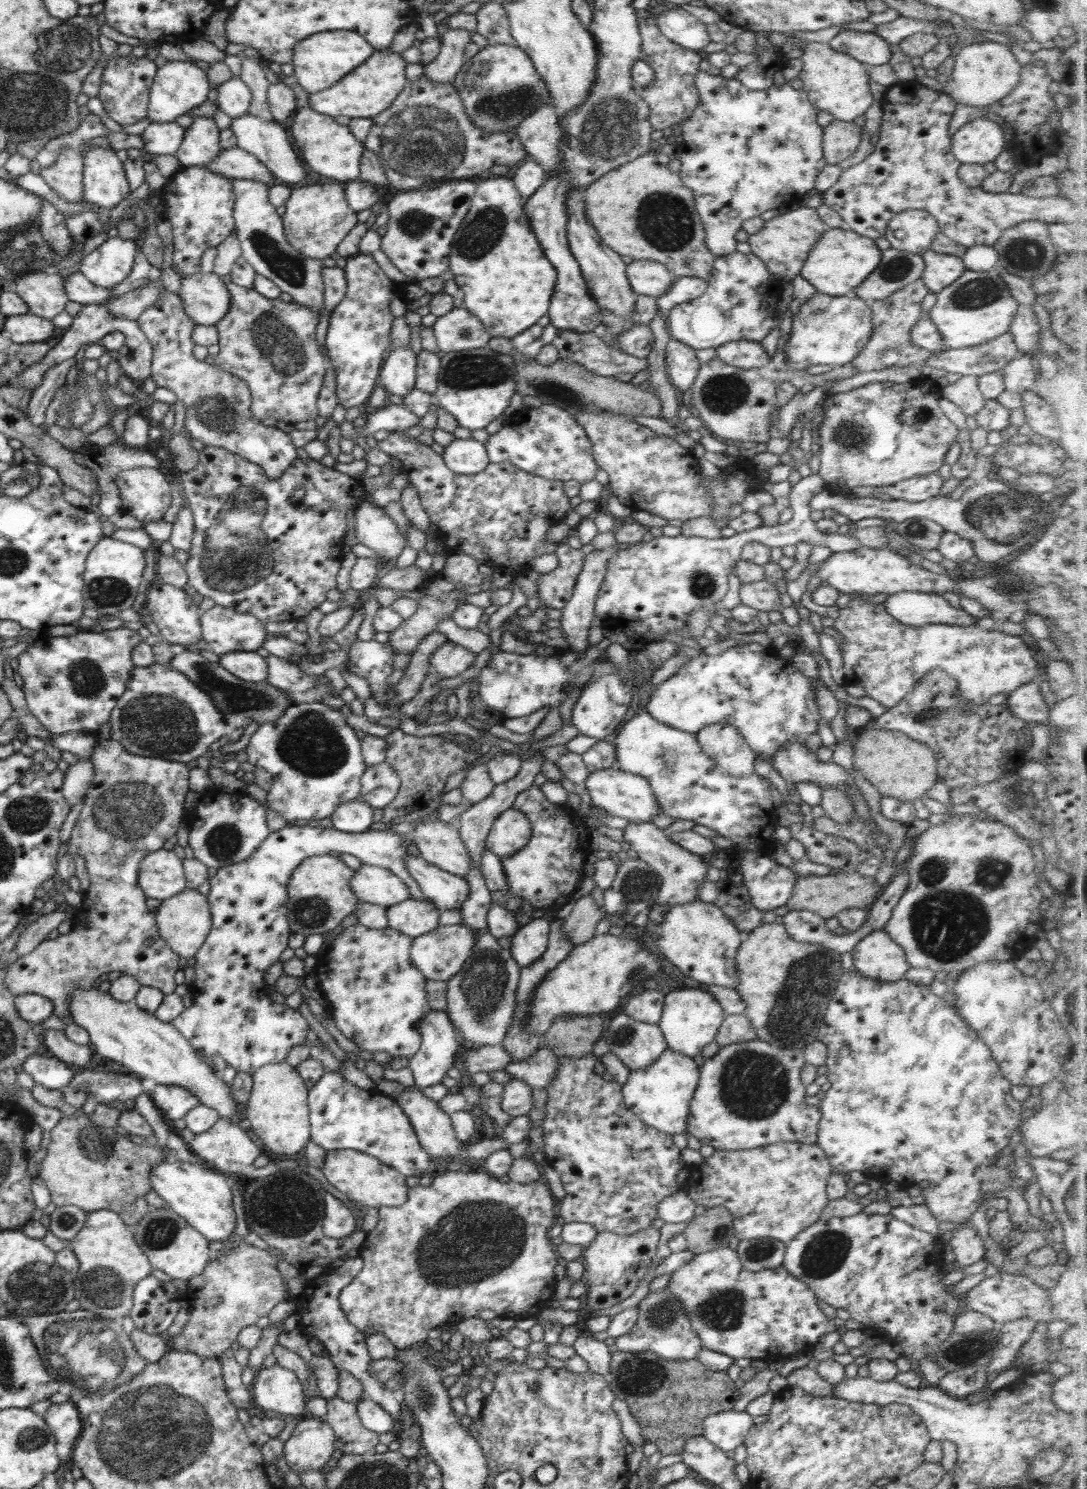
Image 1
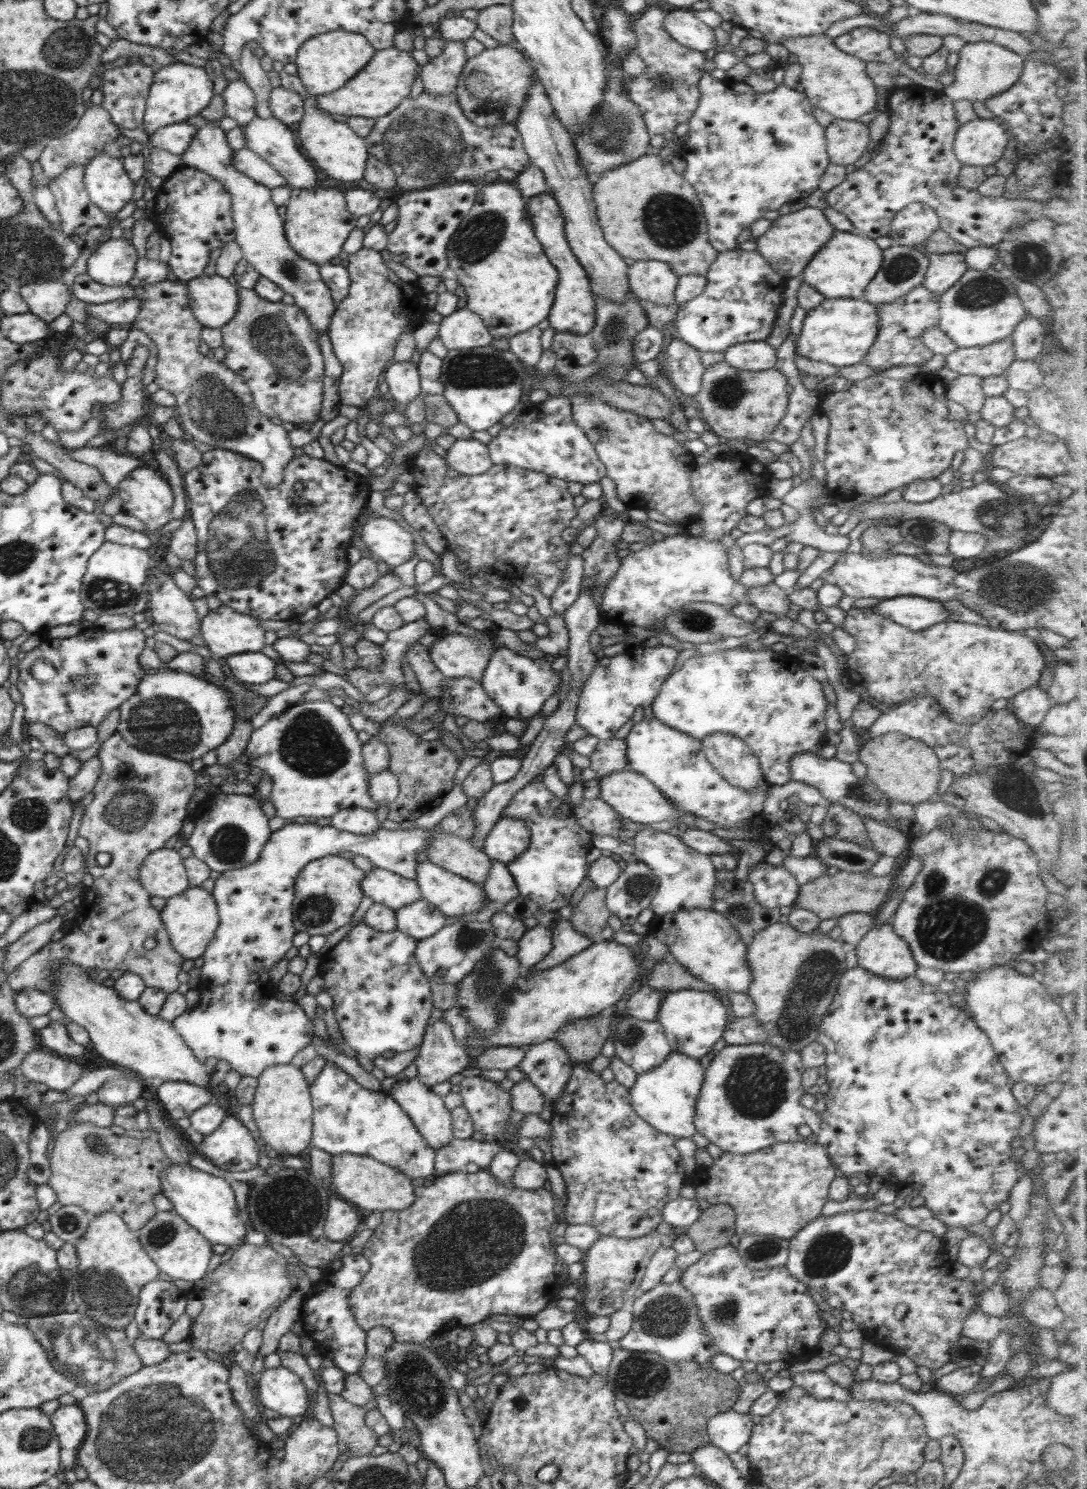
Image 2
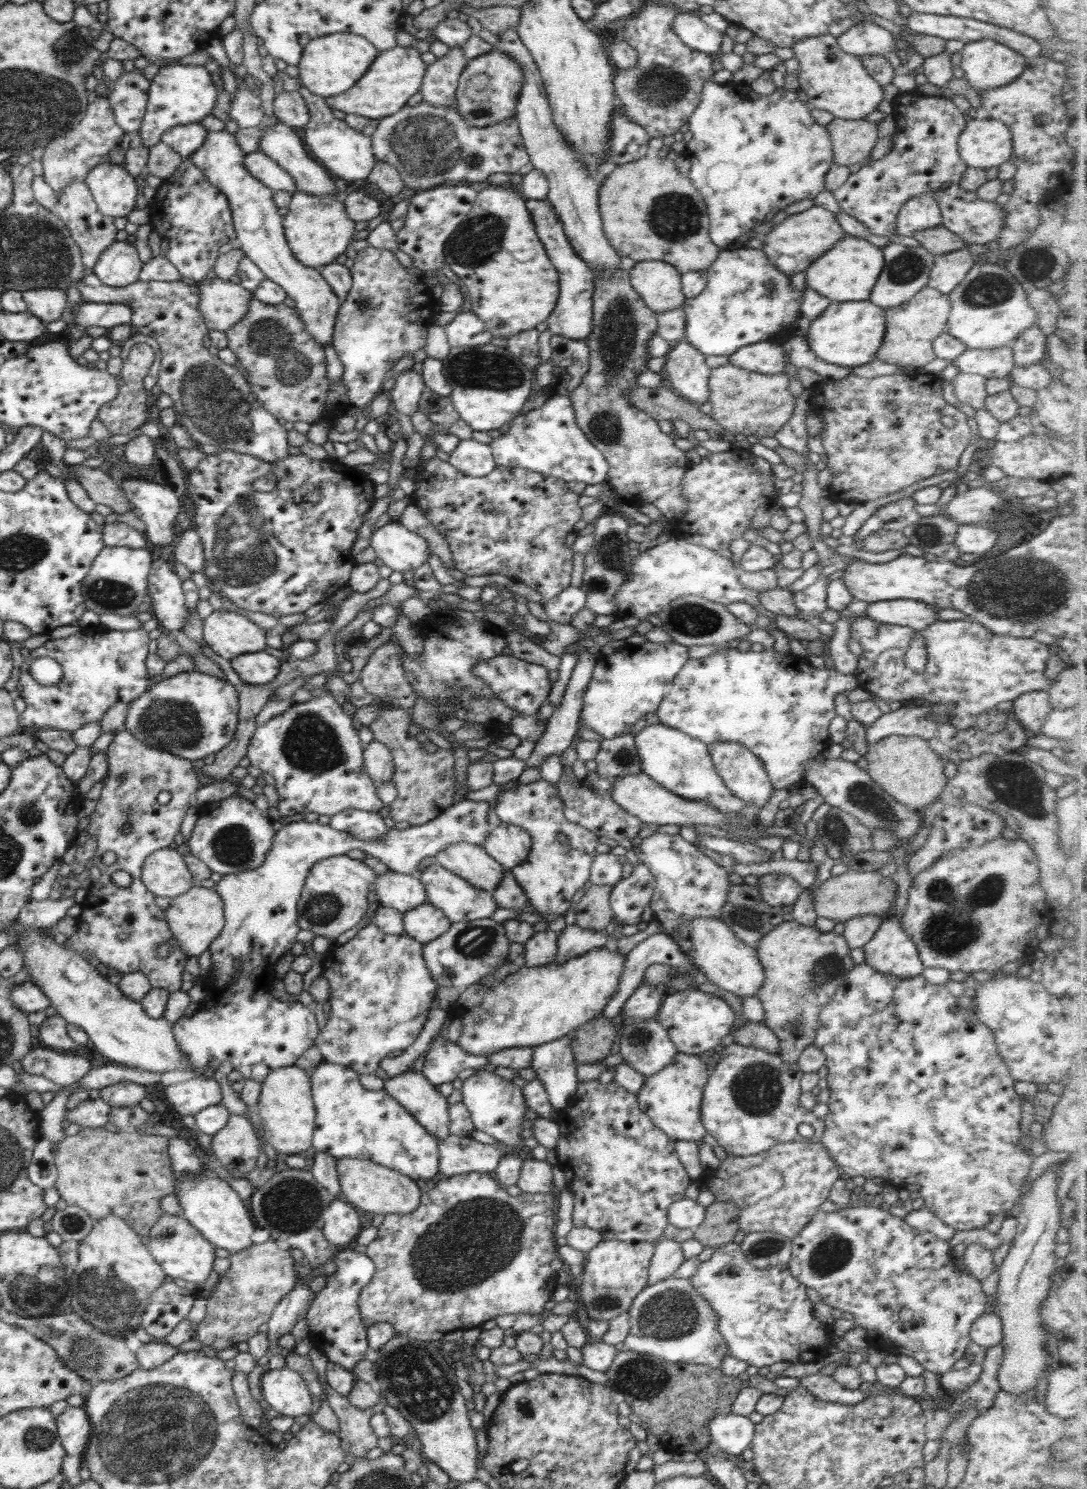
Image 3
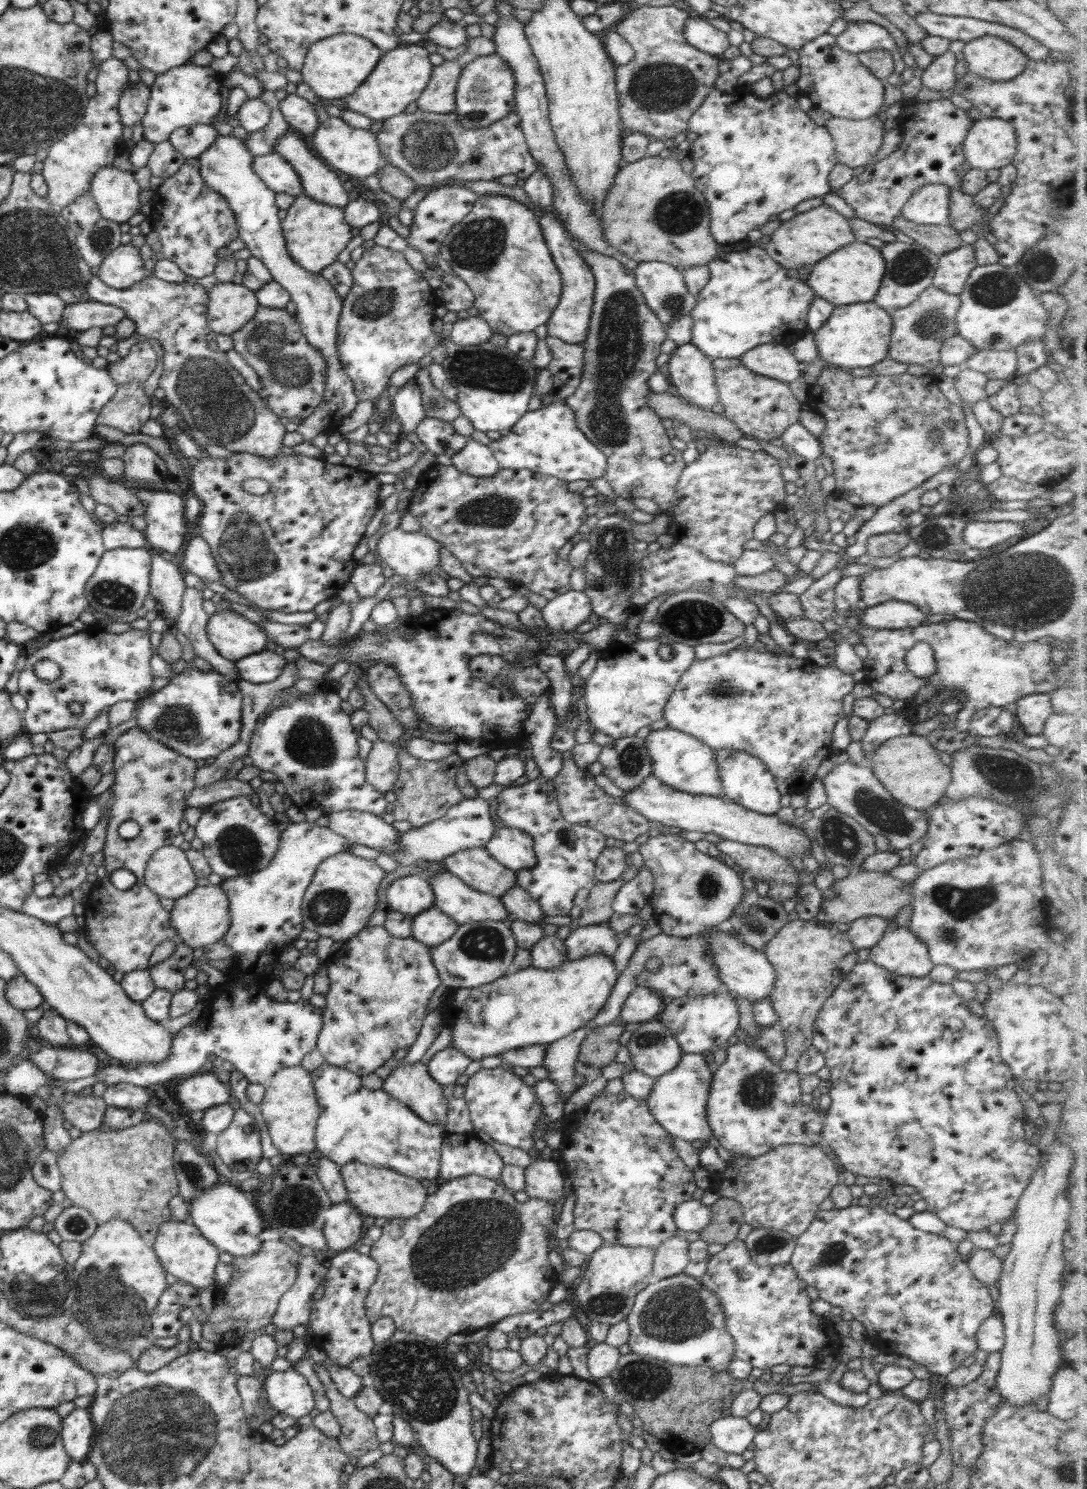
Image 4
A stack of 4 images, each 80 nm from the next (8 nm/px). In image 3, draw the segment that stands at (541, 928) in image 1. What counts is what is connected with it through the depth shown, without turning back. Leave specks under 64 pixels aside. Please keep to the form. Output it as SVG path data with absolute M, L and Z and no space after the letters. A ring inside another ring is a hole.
M549 929L535 932L523 944L525 966L537 967L552 963L558 950L557 935Z

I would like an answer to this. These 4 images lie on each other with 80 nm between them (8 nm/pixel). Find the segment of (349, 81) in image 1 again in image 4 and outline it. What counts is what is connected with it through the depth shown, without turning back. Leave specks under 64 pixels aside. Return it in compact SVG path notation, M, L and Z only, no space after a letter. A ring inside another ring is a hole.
M423 43L400 44L392 50L385 51L374 70L357 90L352 95L341 98L345 108L368 116L373 122L384 121L404 113L406 106L416 101L429 83L434 66L428 55L428 50Z

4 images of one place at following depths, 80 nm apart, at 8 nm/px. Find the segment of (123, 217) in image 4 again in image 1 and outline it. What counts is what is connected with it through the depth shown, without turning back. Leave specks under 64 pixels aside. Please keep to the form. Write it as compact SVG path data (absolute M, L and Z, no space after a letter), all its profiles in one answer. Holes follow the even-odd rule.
M94 148L83 158L84 199L112 210L130 194L123 163L113 150Z

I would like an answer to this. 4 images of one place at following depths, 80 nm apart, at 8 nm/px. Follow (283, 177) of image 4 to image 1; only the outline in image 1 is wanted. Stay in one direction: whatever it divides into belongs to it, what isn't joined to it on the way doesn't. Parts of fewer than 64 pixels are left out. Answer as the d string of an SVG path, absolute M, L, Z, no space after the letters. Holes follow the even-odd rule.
M237 147L220 152L220 156L208 164L207 170L226 179L248 179L268 186L280 183L262 162Z

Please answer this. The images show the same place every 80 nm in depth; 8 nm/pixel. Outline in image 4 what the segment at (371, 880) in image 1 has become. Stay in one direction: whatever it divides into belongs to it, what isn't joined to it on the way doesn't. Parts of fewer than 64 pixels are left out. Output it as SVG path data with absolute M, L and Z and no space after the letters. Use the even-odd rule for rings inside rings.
M404 876L394 882L387 881L385 892L390 909L414 916L433 906L433 890L428 880L417 876Z

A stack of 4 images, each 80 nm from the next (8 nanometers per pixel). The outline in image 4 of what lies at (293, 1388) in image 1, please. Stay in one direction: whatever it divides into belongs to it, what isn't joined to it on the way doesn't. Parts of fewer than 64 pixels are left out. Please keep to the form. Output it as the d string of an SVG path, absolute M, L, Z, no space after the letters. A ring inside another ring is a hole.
M293 1368L286 1371L268 1371L262 1377L263 1392L268 1408L298 1419L310 1414L315 1408L313 1390L299 1372Z

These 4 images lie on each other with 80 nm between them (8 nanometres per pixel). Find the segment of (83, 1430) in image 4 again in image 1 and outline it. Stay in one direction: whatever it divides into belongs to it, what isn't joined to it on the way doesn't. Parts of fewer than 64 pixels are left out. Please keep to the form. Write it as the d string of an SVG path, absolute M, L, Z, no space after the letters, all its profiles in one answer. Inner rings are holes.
M72 1400L52 1403L43 1419L48 1423L57 1442L62 1442L70 1447L82 1432L79 1410Z

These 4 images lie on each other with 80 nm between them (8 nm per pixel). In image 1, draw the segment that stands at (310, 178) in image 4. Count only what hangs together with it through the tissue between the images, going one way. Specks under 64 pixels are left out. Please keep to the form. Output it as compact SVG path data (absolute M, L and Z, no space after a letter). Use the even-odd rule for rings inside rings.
M246 113L244 116L232 120L230 131L234 133L234 137L238 141L237 148L246 150L259 162L262 162L281 184L295 185L307 178L306 166L299 160L300 156L297 155L297 150L290 139L289 130L284 127L284 124L278 123L276 120L262 121L260 118Z

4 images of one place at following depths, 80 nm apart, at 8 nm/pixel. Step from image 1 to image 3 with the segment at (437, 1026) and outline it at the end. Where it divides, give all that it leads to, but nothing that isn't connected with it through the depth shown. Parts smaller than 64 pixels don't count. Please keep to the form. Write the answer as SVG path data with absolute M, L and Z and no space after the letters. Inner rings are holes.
M436 1035L426 1051L422 1075L436 1086L453 1082L466 1068L489 1064L486 1057L474 1056L460 1048L456 1042Z

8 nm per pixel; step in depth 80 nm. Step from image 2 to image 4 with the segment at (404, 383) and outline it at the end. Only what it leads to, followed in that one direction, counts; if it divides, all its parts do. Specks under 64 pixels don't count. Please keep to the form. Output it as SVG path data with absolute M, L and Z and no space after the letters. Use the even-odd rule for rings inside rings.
M411 379L401 386L396 396L391 397L392 410L402 424L404 432L414 432L417 424L426 417L421 402L421 390L416 379Z

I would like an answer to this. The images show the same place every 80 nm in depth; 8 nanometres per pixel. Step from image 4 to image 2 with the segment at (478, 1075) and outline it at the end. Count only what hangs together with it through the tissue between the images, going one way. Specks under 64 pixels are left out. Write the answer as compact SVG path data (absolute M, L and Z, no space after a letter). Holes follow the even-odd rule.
M481 1076L464 1078L460 1097L473 1123L474 1131L494 1138L507 1132L505 1125L511 1117L510 1091L502 1090L498 1082L485 1080Z

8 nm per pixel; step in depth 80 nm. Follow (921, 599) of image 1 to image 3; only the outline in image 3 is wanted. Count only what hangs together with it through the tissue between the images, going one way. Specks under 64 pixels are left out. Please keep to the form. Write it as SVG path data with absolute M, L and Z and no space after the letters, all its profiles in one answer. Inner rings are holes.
M884 600L868 604L866 616L878 624L890 624L923 631L937 622L937 612L916 600Z

